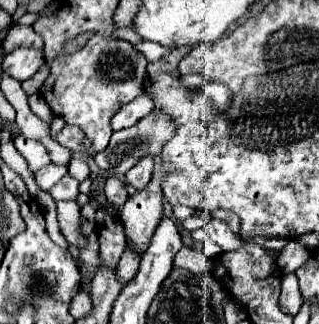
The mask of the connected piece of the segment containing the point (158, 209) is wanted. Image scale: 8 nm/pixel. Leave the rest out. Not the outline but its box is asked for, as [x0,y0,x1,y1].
[121,171,165,251]

